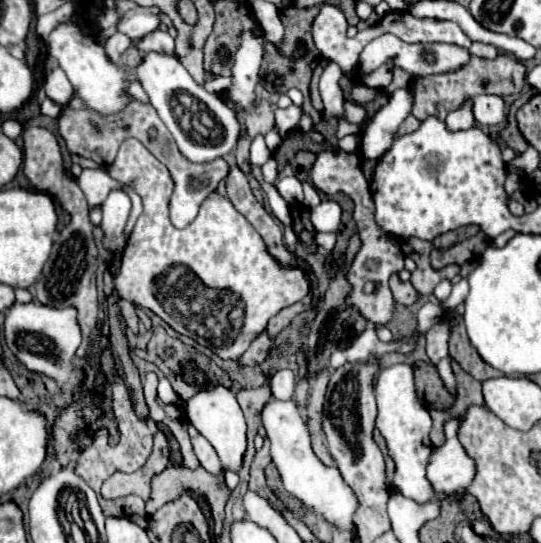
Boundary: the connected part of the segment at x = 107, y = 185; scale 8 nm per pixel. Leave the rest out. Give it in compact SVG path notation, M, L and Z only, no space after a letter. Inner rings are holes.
M83 169L77 181L79 181L81 191L87 197L89 209L101 207L101 203L113 189L121 189L121 185L115 179L111 179L109 175L105 175L103 169Z

